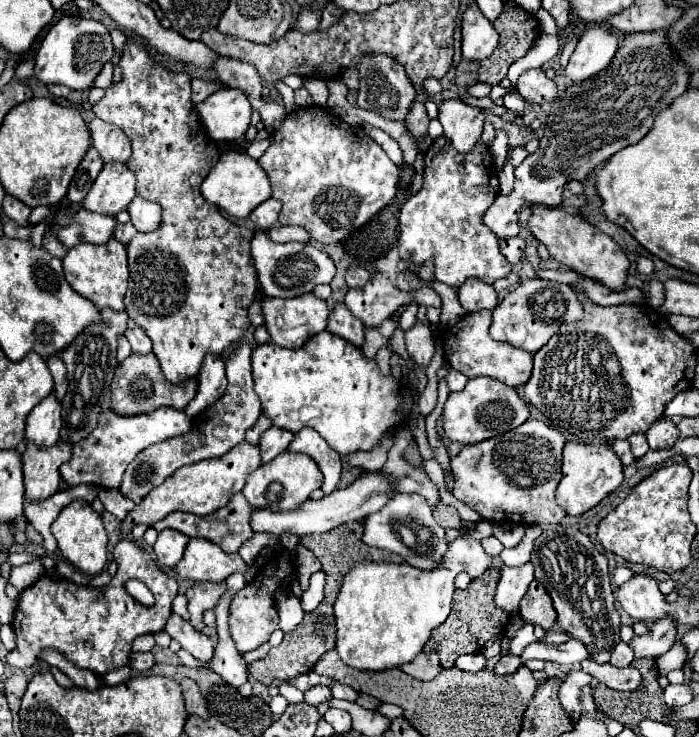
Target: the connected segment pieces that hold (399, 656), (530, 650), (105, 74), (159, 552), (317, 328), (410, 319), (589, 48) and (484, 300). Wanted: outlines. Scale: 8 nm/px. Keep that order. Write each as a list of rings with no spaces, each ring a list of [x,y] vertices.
[[[458,537],[450,543],[448,551],[444,553],[440,567],[434,567],[430,571],[422,571],[418,567],[412,567],[408,563],[368,563],[360,561],[356,563],[342,581],[342,589],[338,593],[338,599],[334,603],[334,615],[336,615],[336,651],[340,659],[356,669],[362,671],[384,671],[388,667],[400,667],[408,661],[412,661],[424,647],[424,643],[430,639],[432,629],[442,625],[450,613],[452,603],[452,589],[454,589],[454,577],[458,573],[468,573],[472,579],[480,577],[488,569],[502,569],[504,561],[500,555],[492,557],[482,547],[480,541],[470,537]]]
[[[573,637],[566,643],[559,645],[548,645],[548,643],[542,643],[542,641],[530,643],[530,645],[526,645],[526,649],[520,655],[522,663],[526,663],[530,659],[542,659],[542,661],[556,661],[556,663],[570,665],[580,663],[588,657],[590,657],[590,653],[584,647],[584,643],[580,643],[578,639]]]
[[[106,63],[104,67],[102,67],[102,71],[98,73],[98,77],[94,79],[94,83],[92,83],[92,87],[110,87],[112,85],[112,65],[110,63]]]
[[[164,529],[158,535],[158,541],[154,543],[154,553],[164,567],[174,567],[180,561],[180,557],[184,555],[188,541],[190,539],[184,533],[180,533],[176,529]]]
[[[314,293],[308,295],[300,295],[294,299],[264,299],[262,301],[264,307],[264,319],[266,319],[266,329],[272,337],[272,341],[280,347],[286,349],[300,349],[310,337],[314,337],[316,333],[326,329],[326,319],[328,319],[328,305],[324,299],[318,299]]]
[[[411,303],[406,306],[405,312],[403,312],[399,319],[399,327],[406,332],[417,321],[418,304]]]
[[[598,23],[586,25],[586,31],[582,33],[566,67],[568,79],[580,81],[588,79],[590,75],[596,75],[598,71],[608,67],[616,49],[618,49],[618,39],[612,29],[606,29]]]
[[[472,279],[472,283],[464,283],[464,287],[460,287],[458,291],[458,297],[466,313],[474,313],[480,309],[494,309],[498,305],[498,295],[494,287],[486,283],[476,283],[476,279]]]

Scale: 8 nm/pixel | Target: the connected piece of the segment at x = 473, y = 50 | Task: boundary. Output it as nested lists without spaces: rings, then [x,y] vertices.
[[[472,3],[462,15],[462,57],[476,61],[486,59],[498,45],[498,33],[494,25],[480,13],[476,3]]]

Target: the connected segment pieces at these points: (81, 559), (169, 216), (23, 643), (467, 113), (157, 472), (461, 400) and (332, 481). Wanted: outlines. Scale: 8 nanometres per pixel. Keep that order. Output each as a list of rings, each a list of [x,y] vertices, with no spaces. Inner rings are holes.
[[[76,499],[70,505],[66,505],[58,519],[52,523],[52,533],[58,541],[58,549],[64,553],[64,557],[74,563],[78,569],[82,569],[88,575],[98,575],[106,565],[106,529],[102,525],[100,515],[90,507],[88,501]]]
[[[128,39],[120,59],[122,81],[106,89],[106,95],[92,105],[92,111],[102,121],[118,125],[126,137],[132,141],[132,155],[128,159],[128,167],[136,173],[136,193],[144,199],[152,199],[162,207],[162,223],[158,231],[138,233],[128,245],[128,291],[124,297],[128,317],[146,329],[154,343],[154,355],[160,361],[162,373],[170,383],[182,383],[198,375],[204,355],[216,353],[222,355],[224,349],[238,341],[248,325],[248,303],[258,297],[258,277],[252,267],[250,257],[250,241],[254,237],[254,229],[248,225],[232,223],[222,217],[216,205],[206,203],[200,193],[200,183],[216,165],[220,157],[218,143],[206,133],[200,123],[198,109],[194,107],[190,95],[190,75],[174,73],[164,69],[158,61],[154,61],[144,47],[144,43]]]
[[[118,541],[114,547],[114,559],[118,563],[116,575],[104,587],[78,587],[68,579],[42,575],[34,585],[18,597],[18,607],[12,623],[16,625],[18,647],[10,651],[8,663],[16,669],[32,667],[36,651],[54,647],[64,653],[82,669],[90,669],[96,675],[104,675],[128,663],[132,641],[138,635],[158,633],[164,629],[166,619],[172,613],[172,601],[178,595],[178,583],[166,575],[156,561],[134,541]],[[140,579],[154,593],[156,603],[144,607],[126,591],[126,581]]]
[[[448,99],[438,105],[438,121],[456,151],[470,151],[476,145],[482,135],[484,117],[482,109],[470,107],[460,99]]]
[[[242,343],[230,353],[230,357],[226,359],[226,377],[228,377],[226,393],[212,407],[196,415],[202,419],[194,419],[188,433],[150,445],[148,449],[140,451],[140,455],[136,455],[136,459],[128,465],[128,471],[124,473],[124,483],[120,485],[120,491],[124,497],[132,499],[138,505],[152,489],[162,485],[176,469],[198,463],[202,459],[220,457],[244,439],[246,429],[250,429],[262,413],[260,397],[256,395],[254,381],[252,381],[252,365],[250,365],[252,349],[254,349],[252,345]]]
[[[476,377],[476,379],[470,379],[462,391],[450,393],[444,405],[442,429],[450,441],[472,445],[472,443],[480,443],[484,439],[502,435],[510,429],[516,429],[528,419],[528,415],[530,415],[528,403],[518,395],[516,389],[500,383],[498,379]]]
[[[300,429],[288,449],[298,451],[298,453],[306,453],[318,463],[318,467],[320,467],[320,471],[324,475],[322,491],[324,491],[324,495],[330,495],[334,491],[338,479],[340,479],[340,473],[342,473],[342,459],[320,437],[320,433],[314,431],[314,429]]]

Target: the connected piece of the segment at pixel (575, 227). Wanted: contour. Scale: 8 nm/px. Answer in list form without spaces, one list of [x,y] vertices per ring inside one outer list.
[[[534,207],[532,217],[528,221],[534,237],[546,245],[548,253],[566,269],[572,269],[576,273],[582,273],[602,285],[606,285],[612,291],[624,291],[626,289],[626,275],[630,269],[630,261],[608,235],[594,229],[588,221],[584,221],[580,215],[570,215],[560,209],[552,207]]]

